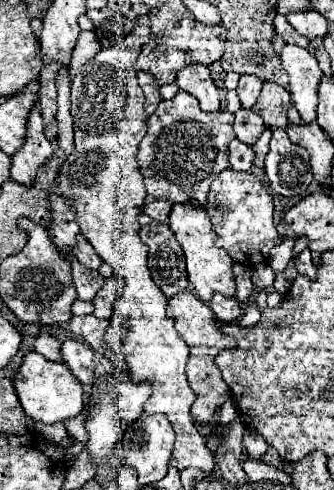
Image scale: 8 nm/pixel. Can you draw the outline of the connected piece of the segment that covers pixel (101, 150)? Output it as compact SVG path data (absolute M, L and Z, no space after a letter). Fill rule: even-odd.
M141 16L137 28L133 28L133 32L121 44L107 48L107 50L101 50L95 58L91 58L91 62L87 62L87 66L81 66L81 70L75 74L73 86L71 86L71 116L73 116L73 128L75 128L75 150L63 162L63 166L59 170L57 184L59 184L59 192L65 198L65 202L71 206L71 210L75 210L75 220L81 228L81 234L91 242L91 246L101 256L101 260L109 262L113 266L113 272L125 280L125 286L121 288L119 298L115 302L115 308L113 308L113 322L105 334L109 348L127 358L129 374L135 380L147 378L153 384L153 394L145 402L145 412L153 410L153 412L161 412L169 418L169 422L177 434L175 448L173 448L173 456L177 458L177 468L185 470L185 468L197 466L199 470L211 474L215 468L213 452L207 448L203 436L195 428L195 418L189 412L189 408L195 400L195 394L189 388L189 382L185 376L189 348L177 336L177 332L173 328L173 318L169 318L165 314L167 298L159 290L159 286L155 286L155 282L149 274L147 246L137 236L137 230L139 230L137 214L141 212L143 198L145 198L143 176L141 176L139 166L137 166L137 146L147 130L147 124L145 124L147 114L143 108L143 92L137 84L133 62L137 60L141 48L151 42L149 34L151 34L149 20L147 20L147 16ZM119 316L129 318L127 328L121 328Z

